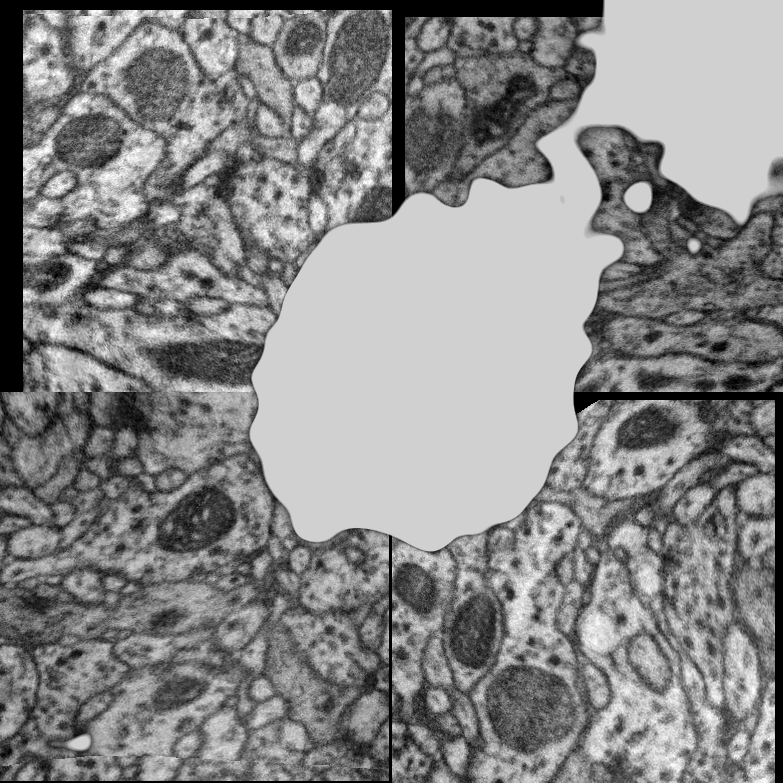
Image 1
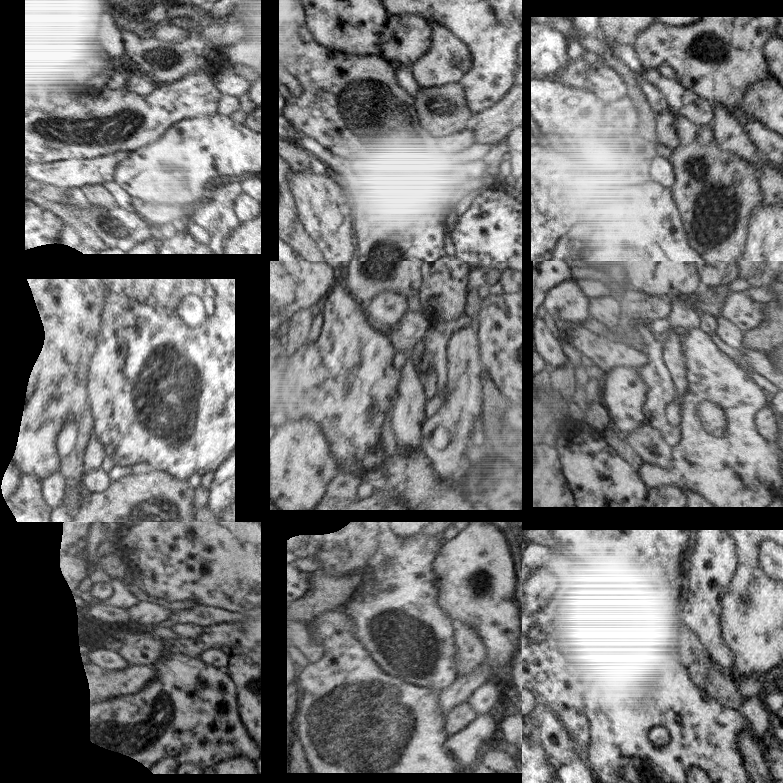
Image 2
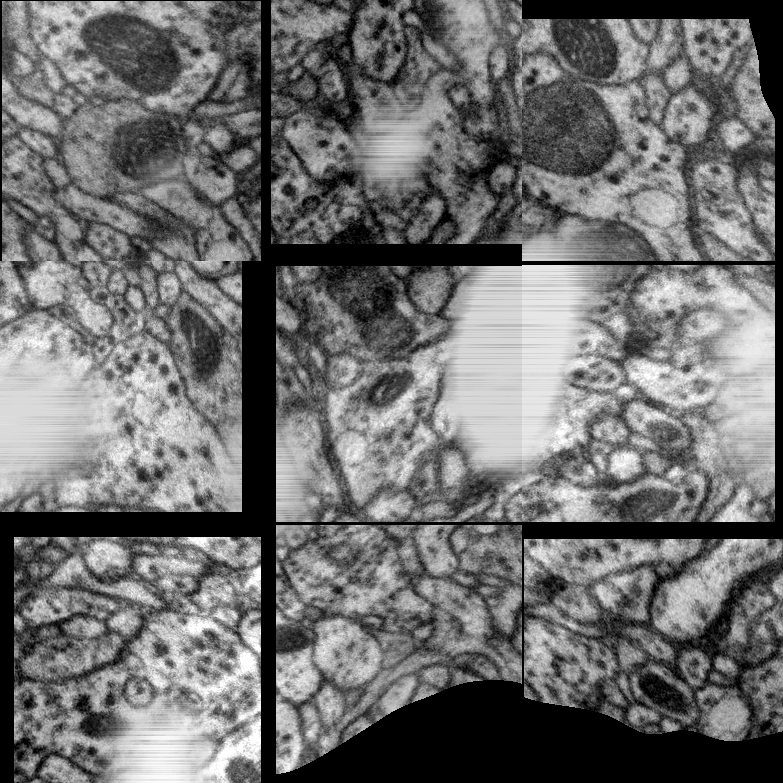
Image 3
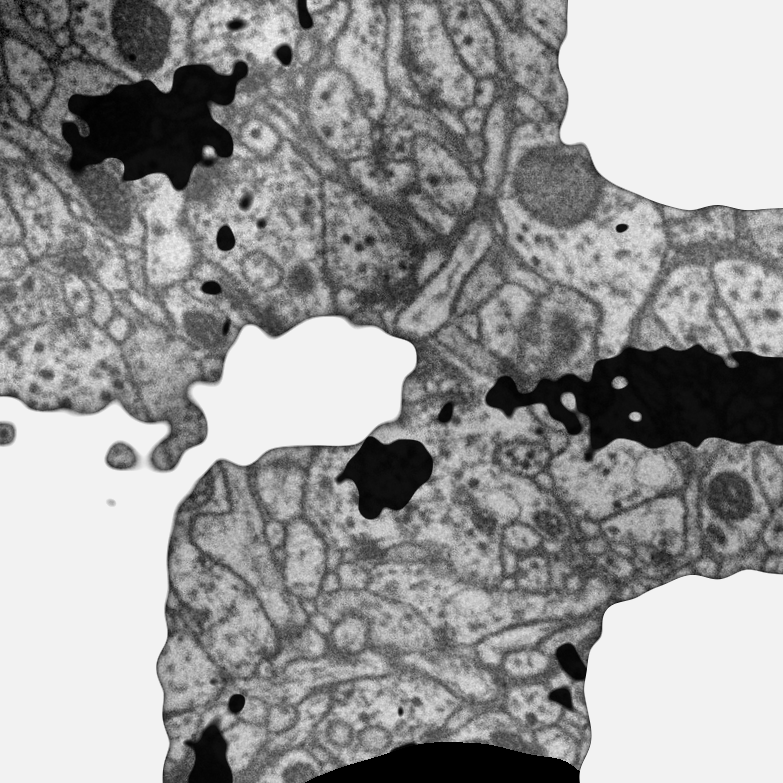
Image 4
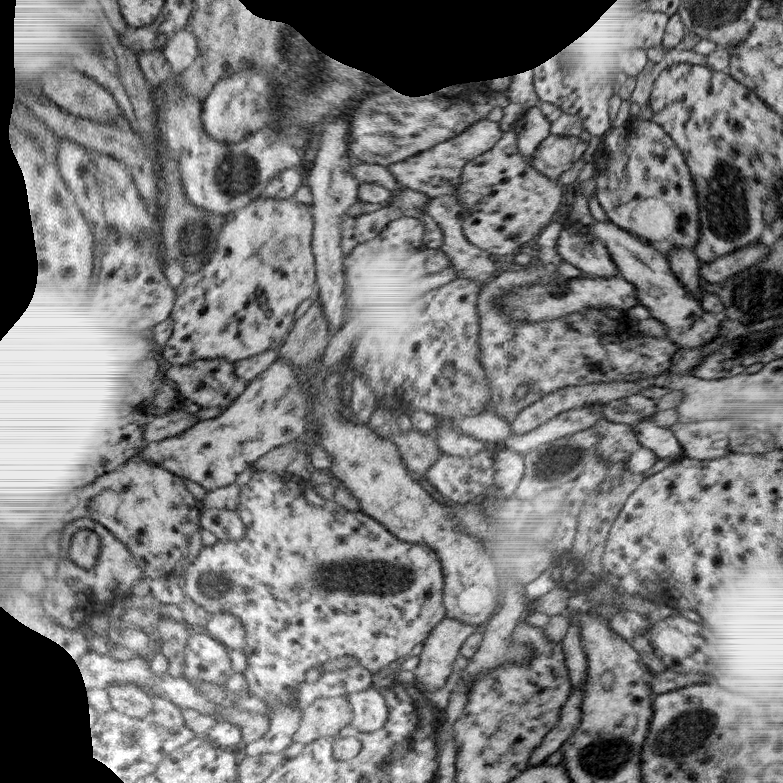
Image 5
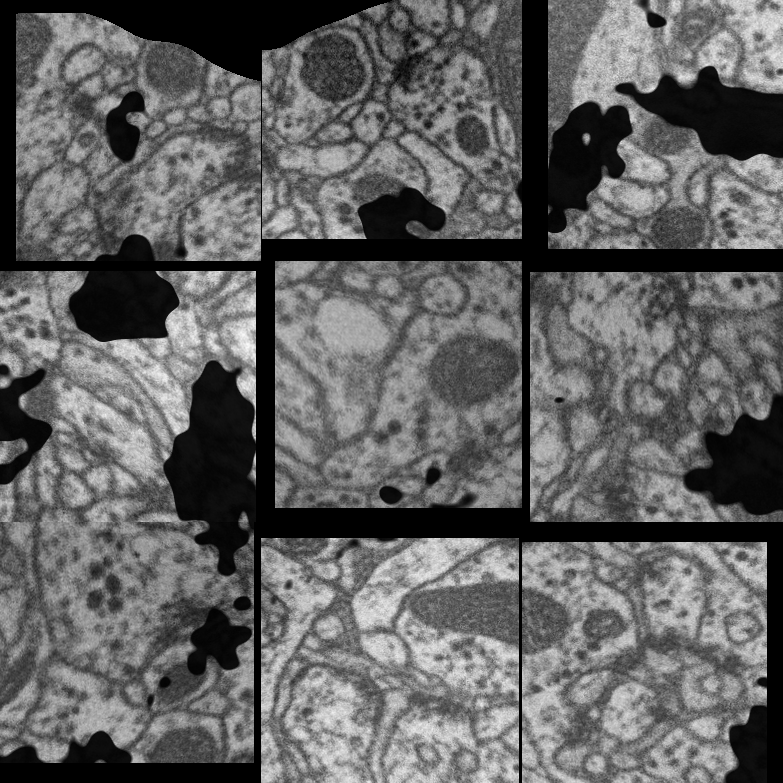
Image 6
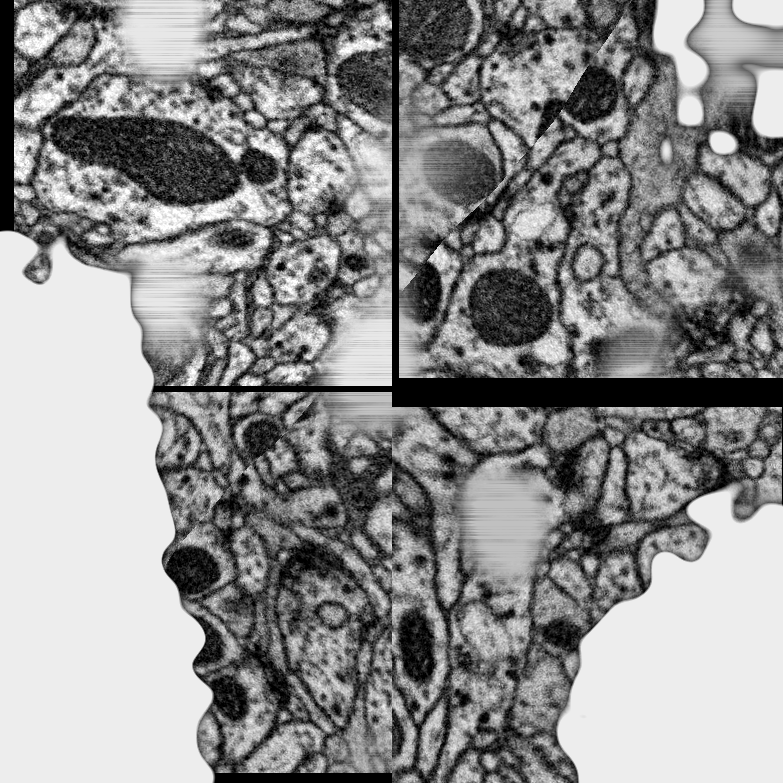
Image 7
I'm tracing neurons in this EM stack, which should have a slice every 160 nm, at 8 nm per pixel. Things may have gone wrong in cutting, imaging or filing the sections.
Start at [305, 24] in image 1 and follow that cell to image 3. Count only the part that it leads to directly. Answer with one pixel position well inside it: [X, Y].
[428, 285]

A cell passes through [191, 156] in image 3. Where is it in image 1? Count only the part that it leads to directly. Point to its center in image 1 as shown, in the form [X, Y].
[163, 701]

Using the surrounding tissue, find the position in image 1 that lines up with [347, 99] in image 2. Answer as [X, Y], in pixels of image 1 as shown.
[381, 26]

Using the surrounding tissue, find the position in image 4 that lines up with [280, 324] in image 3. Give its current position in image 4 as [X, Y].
[221, 312]

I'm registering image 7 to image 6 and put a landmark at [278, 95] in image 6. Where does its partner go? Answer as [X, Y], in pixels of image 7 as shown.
[758, 454]

